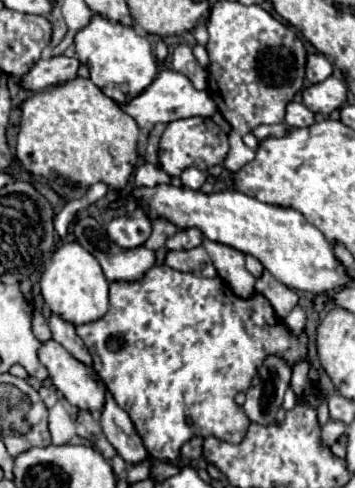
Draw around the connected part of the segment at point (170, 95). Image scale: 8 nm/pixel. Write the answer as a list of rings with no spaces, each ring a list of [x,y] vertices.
[[[163,70],[157,76],[157,80],[153,80],[153,84],[141,96],[137,96],[137,100],[131,100],[129,104],[125,104],[123,110],[129,116],[133,116],[137,120],[141,132],[147,134],[151,130],[151,126],[157,122],[169,124],[173,120],[183,120],[183,118],[193,118],[193,116],[211,118],[217,112],[217,104],[205,90],[195,90],[187,76],[183,76],[175,70]]]

